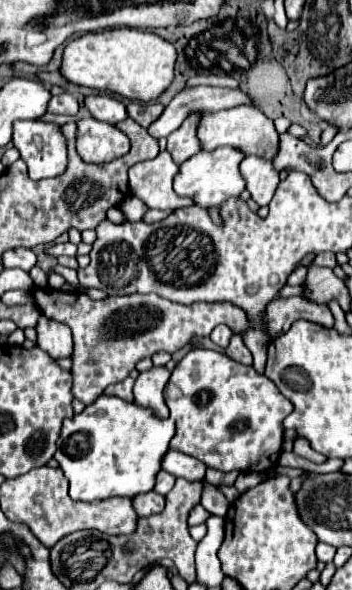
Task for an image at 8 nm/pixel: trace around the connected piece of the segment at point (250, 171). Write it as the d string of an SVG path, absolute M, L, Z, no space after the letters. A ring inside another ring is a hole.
M248 156L240 164L240 172L246 180L246 190L250 192L252 200L258 206L266 206L278 186L278 172L274 170L272 162L258 156Z

